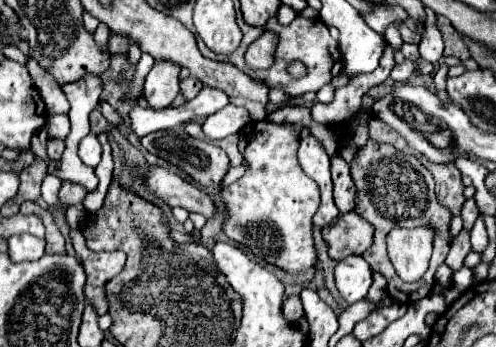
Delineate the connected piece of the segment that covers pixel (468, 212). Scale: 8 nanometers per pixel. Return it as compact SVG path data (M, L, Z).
M473 198L467 199L461 210L463 218L463 229L471 231L476 219L480 216L480 211Z

